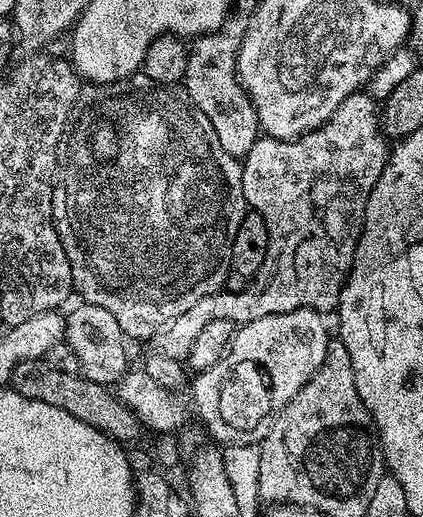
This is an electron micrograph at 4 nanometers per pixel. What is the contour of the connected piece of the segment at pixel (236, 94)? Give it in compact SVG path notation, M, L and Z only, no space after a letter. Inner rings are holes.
M242 22L234 27L229 26L222 26L192 40L183 88L188 102L200 109L211 125L215 125L215 133L219 133L223 149L232 155L244 157L259 137L259 124L255 105L249 100L237 73L237 54L241 49L241 36L245 34L246 24Z

